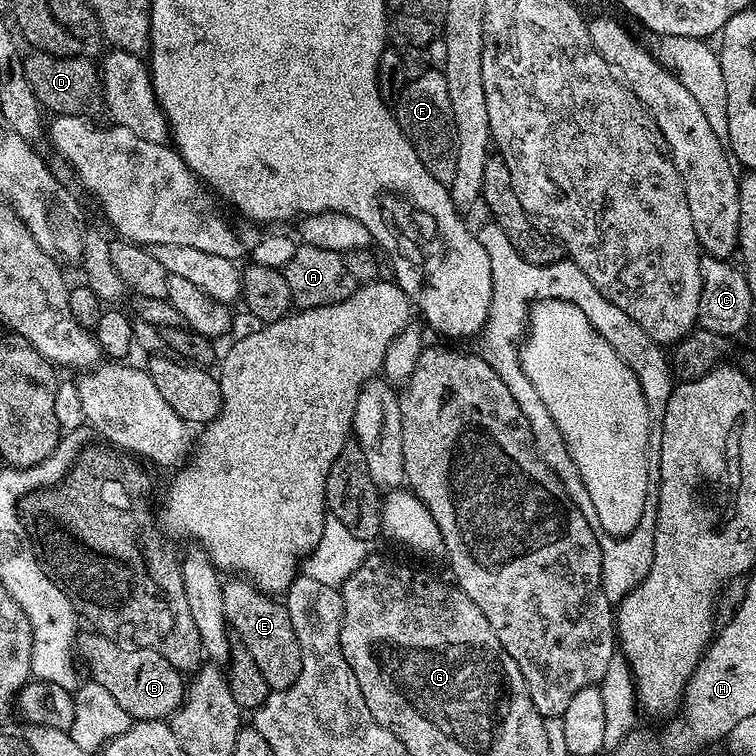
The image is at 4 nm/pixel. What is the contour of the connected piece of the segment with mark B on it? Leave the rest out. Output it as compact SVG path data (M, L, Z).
M95 630L81 635L78 640L78 656L84 659L88 667L88 676L98 686L104 686L110 692L114 702L133 721L164 720L184 703L186 691L185 677L162 654L149 648L129 646L119 640L110 640Z

